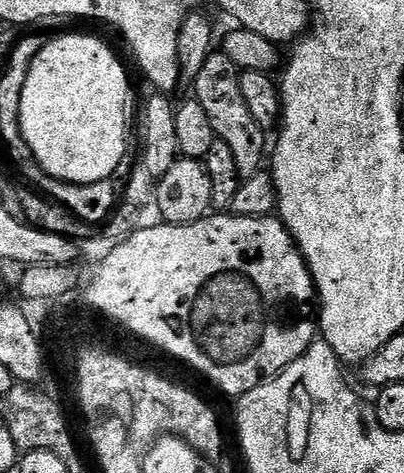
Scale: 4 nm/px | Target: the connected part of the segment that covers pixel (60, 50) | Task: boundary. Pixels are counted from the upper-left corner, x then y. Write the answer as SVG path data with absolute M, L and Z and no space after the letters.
M62 35L59 39L47 42L40 53L32 61L28 69L28 77L24 81L24 93L20 97L20 129L22 130L21 142L27 143L34 151L34 160L38 162L44 173L53 179L64 183L79 183L92 185L96 181L104 181L113 176L113 171L122 163L126 155L126 102L130 99L130 79L122 68L120 60L114 56L114 51L106 43L101 43L94 35Z

